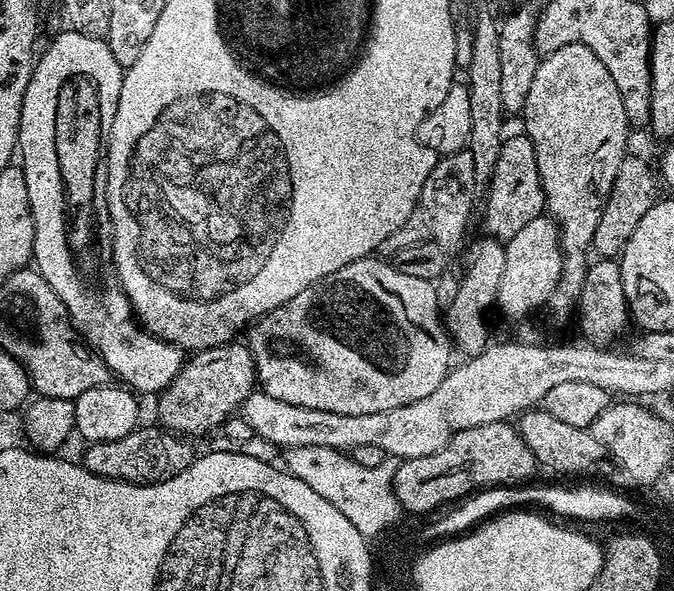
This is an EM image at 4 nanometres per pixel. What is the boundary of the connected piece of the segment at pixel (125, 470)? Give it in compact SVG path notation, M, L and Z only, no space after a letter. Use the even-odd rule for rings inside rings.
M138 426L126 438L114 438L114 442L89 443L82 463L90 474L107 480L120 480L123 484L157 484L174 478L192 466L194 451L187 439L159 426Z

